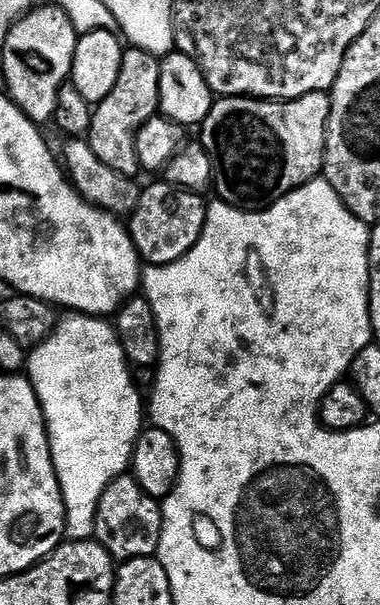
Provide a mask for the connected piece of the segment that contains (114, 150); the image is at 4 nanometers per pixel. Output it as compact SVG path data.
M128 46L123 52L121 73L117 77L117 85L105 101L94 104L93 125L91 132L85 137L91 144L93 153L109 165L109 169L117 169L117 173L132 177L140 174L139 157L135 138L137 133L154 115L160 114L159 98L161 97L160 56L145 53L145 49Z

